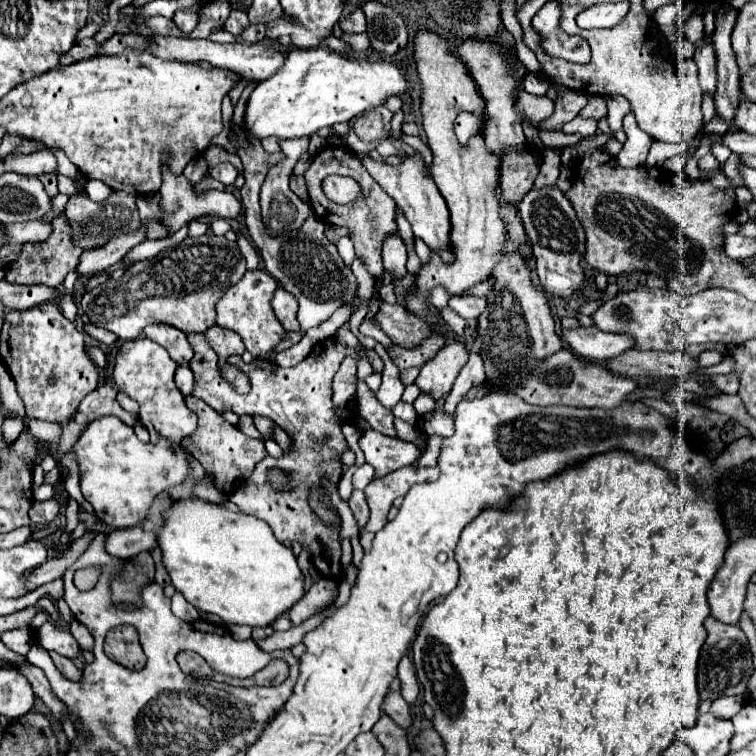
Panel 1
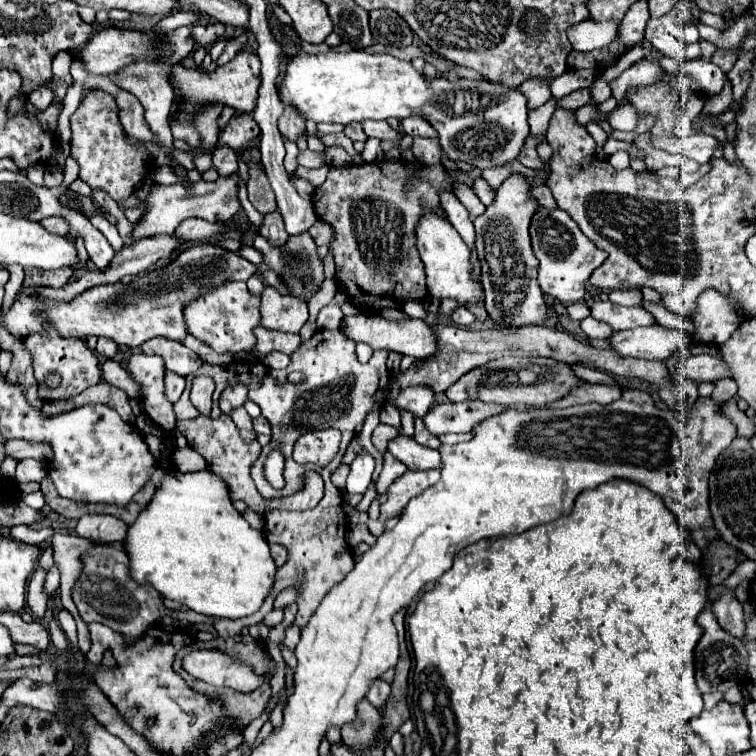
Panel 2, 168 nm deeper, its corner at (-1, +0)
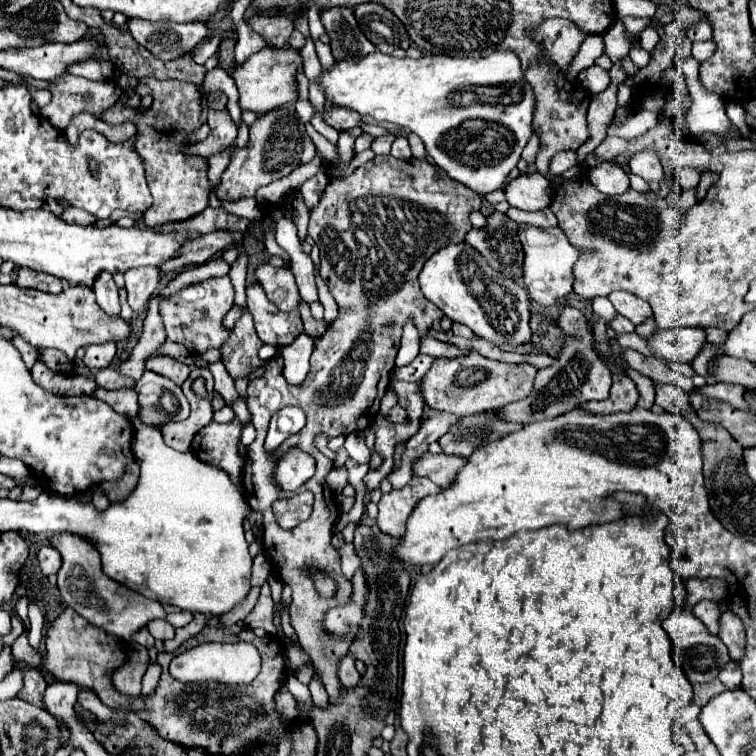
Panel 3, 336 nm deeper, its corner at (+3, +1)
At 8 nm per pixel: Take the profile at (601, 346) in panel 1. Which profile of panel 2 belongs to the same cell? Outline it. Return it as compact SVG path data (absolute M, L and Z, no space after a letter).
M648 326L648 328L634 328L624 332L614 332L608 338L610 350L620 356L632 358L646 358L646 360L666 360L676 350L682 350L690 344L690 336L682 330L662 328L662 326Z

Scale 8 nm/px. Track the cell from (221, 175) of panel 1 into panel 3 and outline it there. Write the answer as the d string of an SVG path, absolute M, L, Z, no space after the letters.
M208 111L208 121L210 125L210 135L206 141L194 145L188 149L188 153L196 153L202 157L210 157L212 153L218 153L222 147L228 147L236 139L236 123L226 111Z

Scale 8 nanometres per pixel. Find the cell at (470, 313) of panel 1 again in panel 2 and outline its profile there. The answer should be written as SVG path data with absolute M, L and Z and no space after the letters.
M458 306L454 312L452 312L452 322L454 324L460 324L460 326L468 326L474 322L474 314L470 310L466 310L464 306Z

